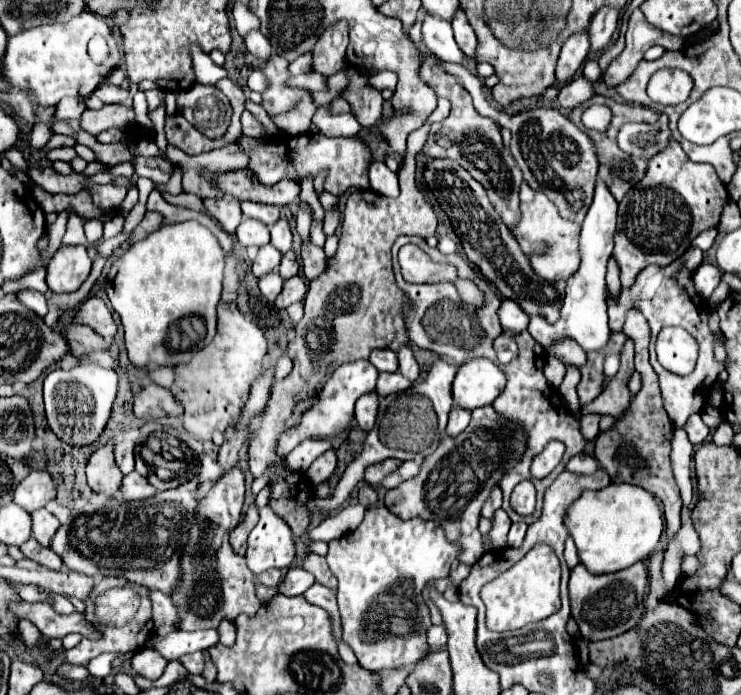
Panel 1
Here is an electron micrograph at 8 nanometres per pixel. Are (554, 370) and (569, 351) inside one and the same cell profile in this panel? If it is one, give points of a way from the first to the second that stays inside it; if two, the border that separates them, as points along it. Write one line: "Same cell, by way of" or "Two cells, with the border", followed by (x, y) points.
Two cells, with the border (549, 354), (555, 355), (557, 358), (559, 358), (559, 360), (561, 360), (561, 362), (563, 362), (564, 365), (568, 367)

